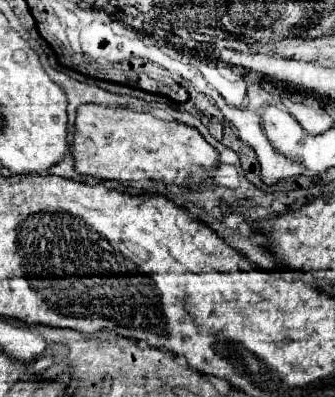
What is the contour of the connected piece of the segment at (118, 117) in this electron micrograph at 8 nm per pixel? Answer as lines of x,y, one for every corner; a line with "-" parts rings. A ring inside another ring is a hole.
85,104
77,112
75,128
71,152
75,170
83,178
97,176
101,180
119,182
153,180
191,188
211,178
211,170
219,164
219,154
195,128
181,122
165,122
147,112

